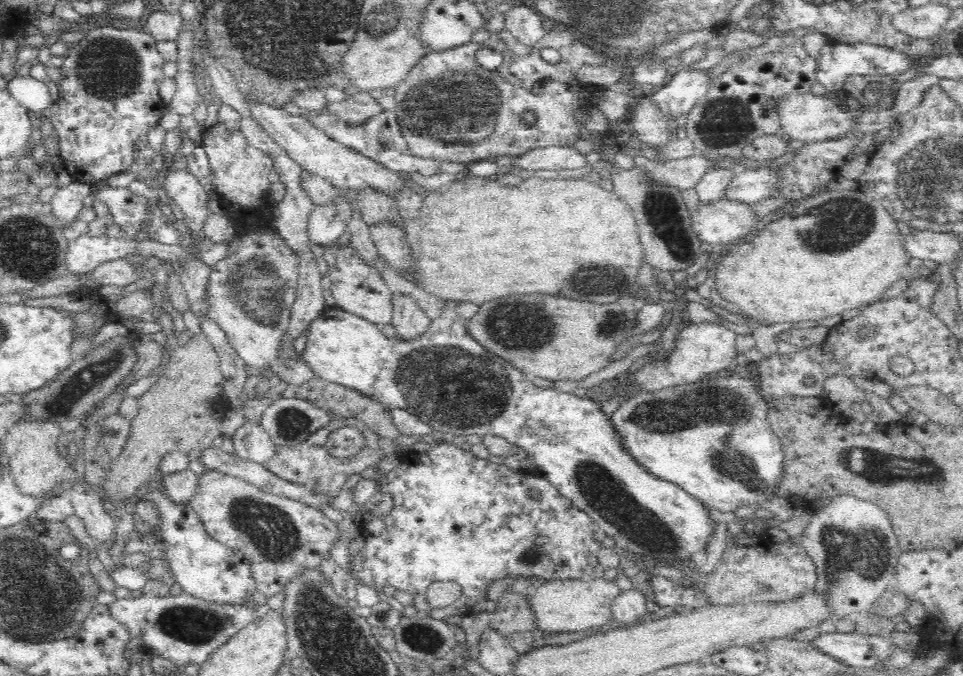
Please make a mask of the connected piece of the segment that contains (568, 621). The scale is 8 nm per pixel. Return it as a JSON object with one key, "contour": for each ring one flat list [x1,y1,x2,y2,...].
{"contour":[[598,578,588,581,586,579,552,580,546,582,536,590,534,596,527,596,539,619,540,630,544,632,580,632,588,628,601,628,615,621,614,604,624,595,624,586,620,587,614,581]]}

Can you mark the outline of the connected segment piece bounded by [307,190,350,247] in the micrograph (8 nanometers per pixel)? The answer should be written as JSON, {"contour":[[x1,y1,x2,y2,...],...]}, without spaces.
{"contour":[[345,190,341,194,339,206,336,209,317,206,312,212,307,227,307,241,310,245,330,246,347,229,350,209,346,203]]}

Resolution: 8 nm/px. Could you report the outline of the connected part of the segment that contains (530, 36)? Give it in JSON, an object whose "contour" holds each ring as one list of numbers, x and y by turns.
{"contour":[[528,3,513,7,505,13,505,28,521,44,531,47,547,34,540,16]]}

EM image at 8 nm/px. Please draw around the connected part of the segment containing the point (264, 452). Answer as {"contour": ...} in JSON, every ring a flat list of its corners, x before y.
{"contour":[[246,421,242,429,231,439,235,446,234,454,261,465,266,464,273,457,278,447,266,435,260,424,249,421]]}

